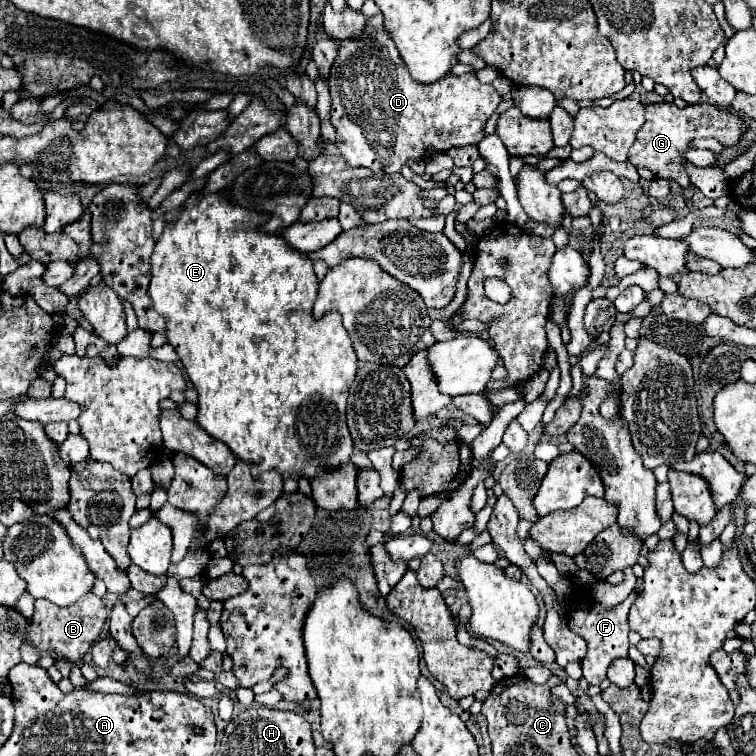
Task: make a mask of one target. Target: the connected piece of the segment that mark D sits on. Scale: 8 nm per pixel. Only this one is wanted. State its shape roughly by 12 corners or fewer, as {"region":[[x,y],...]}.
{"region":[[383,13],[327,83],[349,165],[397,173],[479,143],[501,103],[475,73],[411,79]]}

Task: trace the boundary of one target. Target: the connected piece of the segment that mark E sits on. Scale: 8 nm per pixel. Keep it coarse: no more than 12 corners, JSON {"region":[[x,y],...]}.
{"region":[[187,197],[149,297],[253,477],[347,463],[357,355],[307,255]]}

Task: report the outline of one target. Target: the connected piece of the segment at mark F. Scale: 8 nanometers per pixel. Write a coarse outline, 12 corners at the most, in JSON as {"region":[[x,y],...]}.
{"region":[[573,585],[567,625],[587,641],[581,661],[589,685],[607,677],[627,657],[629,607],[591,605],[585,585]]}

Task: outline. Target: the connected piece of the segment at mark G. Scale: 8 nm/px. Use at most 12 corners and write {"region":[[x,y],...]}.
{"region":[[699,103],[645,109],[629,163],[691,187],[685,151],[701,137],[731,149],[747,123]]}

